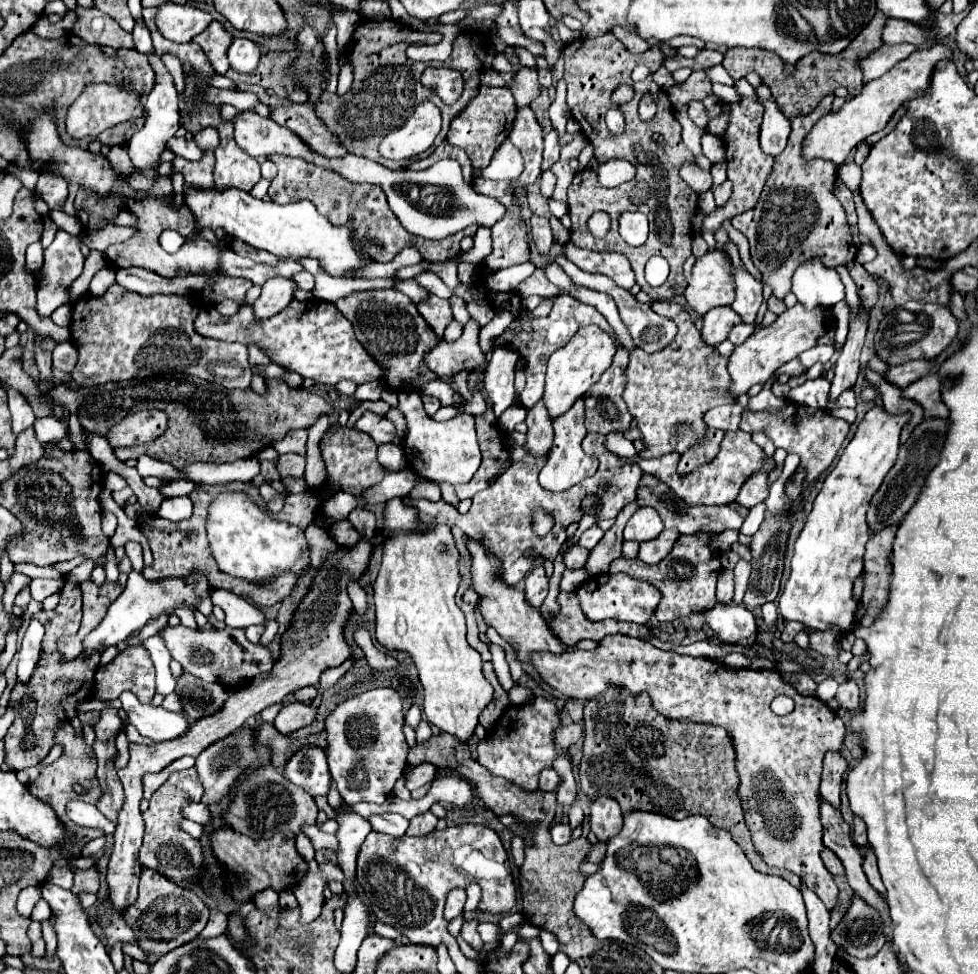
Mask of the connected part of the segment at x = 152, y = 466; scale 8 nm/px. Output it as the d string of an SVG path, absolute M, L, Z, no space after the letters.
M143 455L137 459L137 471L142 478L149 476L165 477L171 480L181 479L181 473L169 463L157 461L147 455Z

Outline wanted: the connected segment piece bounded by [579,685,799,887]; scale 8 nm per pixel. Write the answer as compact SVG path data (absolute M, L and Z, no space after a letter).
M613 685L585 703L583 719L585 737L579 765L579 789L591 801L603 795L611 797L621 805L625 815L631 811L649 811L671 819L703 815L711 825L733 835L733 841L743 849L757 871L779 875L799 887L799 877L795 873L769 867L753 849L737 795L739 775L735 771L735 751L723 727L689 719L667 719L653 709L647 693L633 697L627 689Z

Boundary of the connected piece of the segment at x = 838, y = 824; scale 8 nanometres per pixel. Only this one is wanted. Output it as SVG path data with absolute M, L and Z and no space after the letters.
M819 797L819 819L823 825L823 845L831 849L845 867L847 883L855 893L859 893L871 907L879 911L887 911L885 899L881 899L875 889L867 885L867 877L863 873L863 857L859 849L855 849L851 837L849 837L849 825L843 821L841 813L829 805L823 797Z

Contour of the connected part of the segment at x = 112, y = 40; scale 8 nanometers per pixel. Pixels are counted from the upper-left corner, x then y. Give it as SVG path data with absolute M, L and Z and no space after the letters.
M77 7L79 21L73 33L91 45L109 45L113 49L135 49L131 33L123 31L111 17L99 9Z

